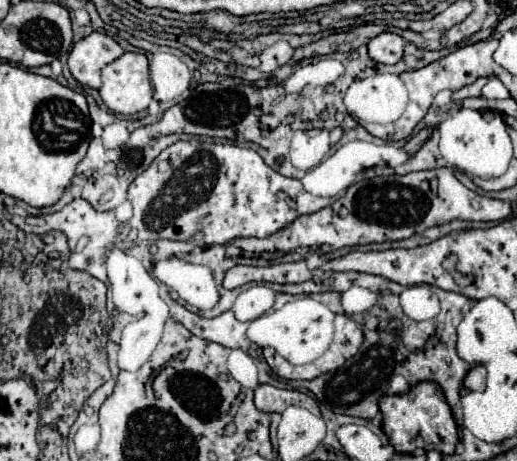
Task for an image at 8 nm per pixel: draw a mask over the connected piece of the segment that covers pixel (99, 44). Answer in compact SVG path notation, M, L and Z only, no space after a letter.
M93 32L87 38L79 40L67 60L71 76L85 86L101 86L101 68L111 64L123 54L123 48L109 36Z

